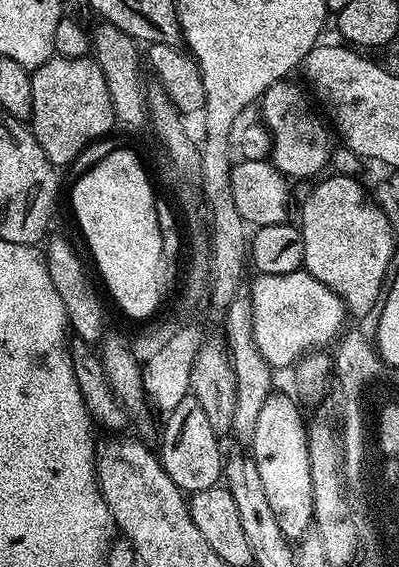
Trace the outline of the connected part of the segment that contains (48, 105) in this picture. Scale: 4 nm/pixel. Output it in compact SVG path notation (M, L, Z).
M55 55L33 70L30 82L33 105L30 130L56 167L74 160L88 143L115 126L108 87L102 69L93 58L68 59Z

